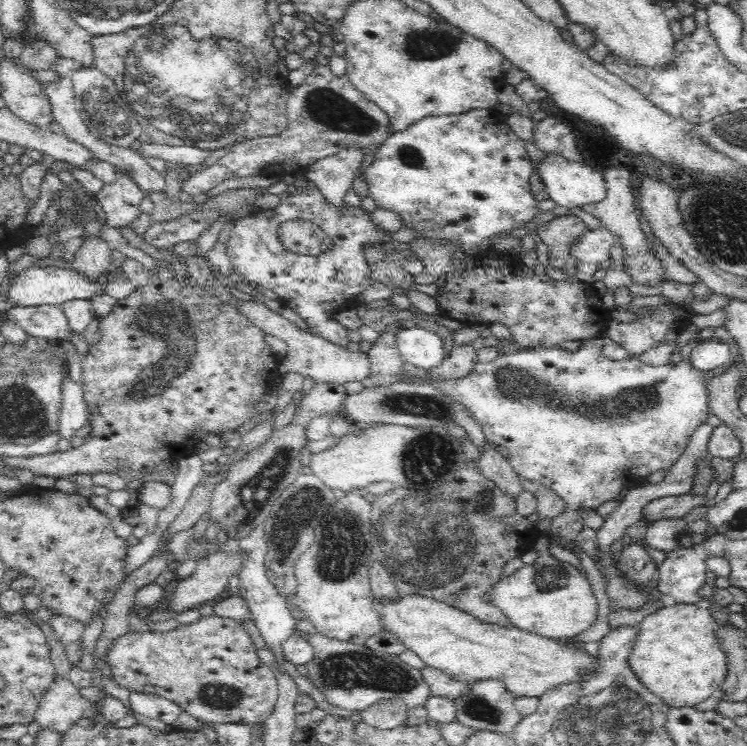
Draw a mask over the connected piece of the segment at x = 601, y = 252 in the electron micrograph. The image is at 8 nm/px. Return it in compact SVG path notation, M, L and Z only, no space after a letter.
M599 226L596 230L590 230L583 235L583 238L574 246L573 255L576 255L582 262L596 262L597 265L612 260L612 248L623 244L623 237L620 234L611 232L608 228Z

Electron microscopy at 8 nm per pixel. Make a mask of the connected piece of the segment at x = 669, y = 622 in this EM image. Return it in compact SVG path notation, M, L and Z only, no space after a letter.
M701 604L660 606L642 620L640 637L634 646L629 664L642 684L659 696L670 708L694 707L717 692L728 676L729 653L725 648L723 627L716 616Z

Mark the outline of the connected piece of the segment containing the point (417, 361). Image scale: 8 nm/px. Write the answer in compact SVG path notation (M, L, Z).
M419 326L400 328L393 334L402 360L426 371L444 358L443 341L438 335Z

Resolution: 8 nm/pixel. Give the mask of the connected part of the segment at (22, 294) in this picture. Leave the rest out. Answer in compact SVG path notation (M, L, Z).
M28 267L11 282L10 300L16 301L16 305L36 306L36 305L57 305L71 300L84 300L91 298L95 293L95 286L91 286L76 274L73 270L66 270L60 267Z

